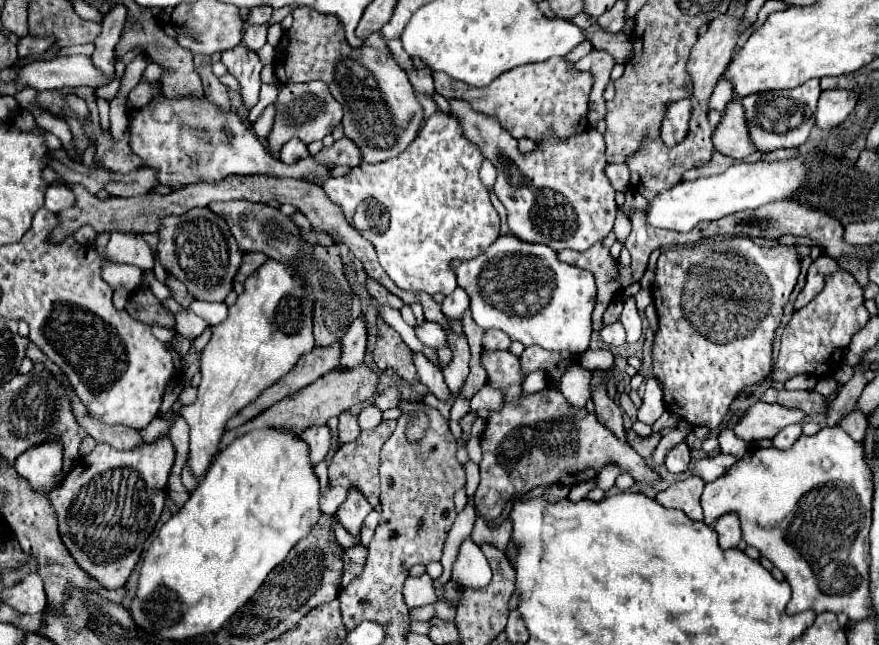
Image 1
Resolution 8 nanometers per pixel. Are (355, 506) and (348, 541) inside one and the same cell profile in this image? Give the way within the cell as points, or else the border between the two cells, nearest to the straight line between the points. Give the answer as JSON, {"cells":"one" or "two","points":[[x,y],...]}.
{"cells":"two","points":[[335,519],[341,522],[341,524],[345,527],[345,530],[347,530],[347,532],[349,532],[351,536],[355,536],[355,538],[360,538]]}

